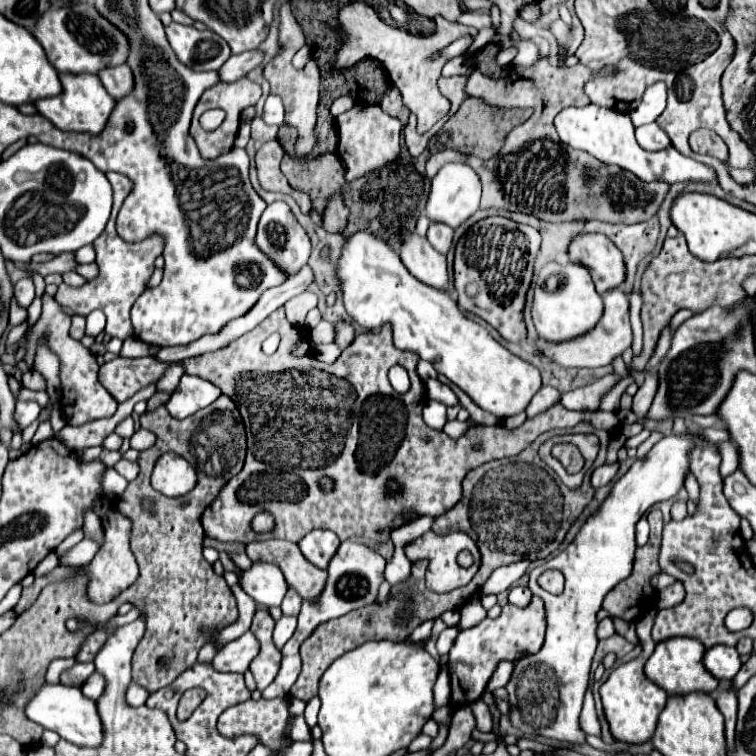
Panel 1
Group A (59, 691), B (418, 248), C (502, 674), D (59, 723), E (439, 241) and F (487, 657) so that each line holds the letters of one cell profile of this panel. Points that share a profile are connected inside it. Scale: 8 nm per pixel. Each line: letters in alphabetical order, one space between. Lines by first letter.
A D
B
C
E
F

